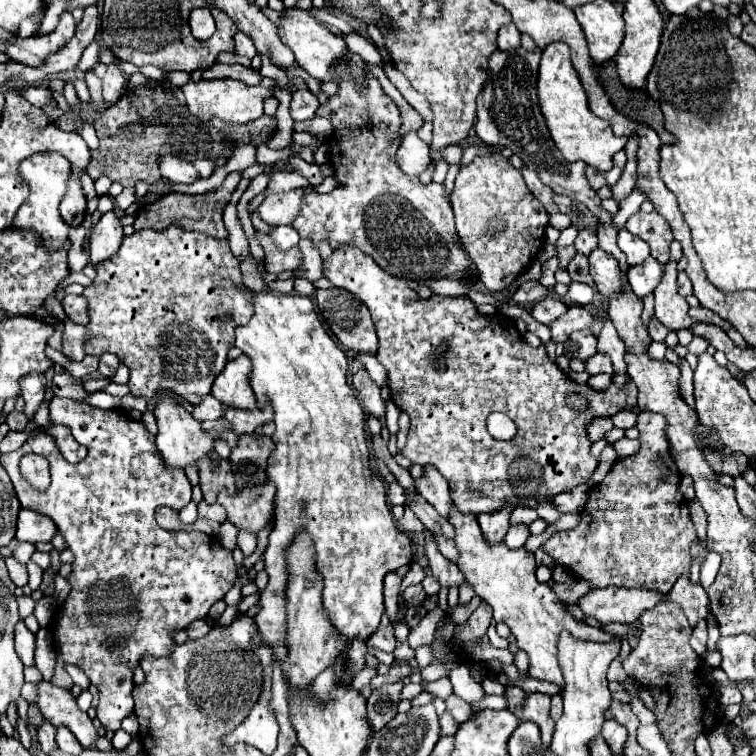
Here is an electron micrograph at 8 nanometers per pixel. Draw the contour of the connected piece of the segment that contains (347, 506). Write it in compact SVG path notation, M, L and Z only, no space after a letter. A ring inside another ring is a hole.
M268 290L268 292L258 292L258 294L252 292L252 296L254 296L252 302L254 302L256 314L250 318L250 322L248 322L246 326L236 328L236 342L234 342L234 344L252 360L250 384L252 384L254 394L256 394L256 398L258 398L258 408L262 408L264 402L268 400L268 402L272 404L272 408L274 408L274 422L276 422L276 432L274 432L274 436L272 436L274 450L272 450L272 454L270 454L270 458L268 458L268 468L266 468L268 480L276 484L276 494L274 498L274 530L272 530L272 534L270 534L270 544L268 544L268 548L266 548L266 552L264 552L264 564L266 564L266 572L268 572L270 580L268 580L266 590L260 592L260 606L262 606L262 610L260 610L258 616L254 618L254 622L256 622L256 626L258 626L258 632L260 632L254 642L260 642L260 648L256 650L256 654L260 656L262 666L264 666L264 692L262 692L260 700L256 702L256 706L252 708L250 716L248 716L232 734L224 736L222 740L224 740L226 746L234 746L236 742L246 742L246 744L250 744L250 746L256 746L256 748L262 750L264 754L272 754L272 752L276 750L278 722L276 722L274 712L272 712L272 708L270 708L270 676L272 676L272 658L276 658L278 664L280 664L280 662L284 662L286 652L288 652L288 650L286 650L286 644L284 644L284 638L286 638L286 594L284 594L284 590L286 590L286 582L288 582L288 578L286 578L286 550L295 536L302 532L308 532L308 534L312 536L312 540L314 540L316 566L318 566L318 572L324 576L324 594L322 594L322 598L324 598L324 608L328 610L334 628L336 628L338 632L342 632L342 634L348 638L348 644L354 640L354 636L360 636L362 640L368 640L368 636L378 628L380 616L382 616L382 612L384 612L382 580L384 580L384 576L386 576L388 572L394 572L396 568L400 568L400 566L404 566L404 564L408 564L408 562L412 560L412 546L410 546L410 538L408 538L404 532L400 532L400 530L396 528L396 522L394 522L394 518L392 518L392 512L390 512L390 508L388 508L388 504L386 504L386 486L384 486L384 482L382 482L382 480L372 472L372 468L370 468L370 462L368 462L370 450L368 450L366 432L364 432L364 412L362 412L362 406L360 406L360 402L358 402L354 390L346 384L346 370L348 370L346 354L338 348L338 344L332 340L332 336L328 334L328 330L322 326L318 314L316 314L316 310L314 310L312 300L306 298L306 296L300 296L300 294L278 294L278 292L274 294L274 292L270 292L270 290Z

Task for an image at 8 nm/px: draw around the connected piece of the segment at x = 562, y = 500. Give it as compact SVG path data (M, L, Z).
M582 484L574 490L568 490L568 498L566 494L560 494L556 500L554 500L554 506L560 510L560 512L580 512L586 504L586 496L588 496L588 486Z

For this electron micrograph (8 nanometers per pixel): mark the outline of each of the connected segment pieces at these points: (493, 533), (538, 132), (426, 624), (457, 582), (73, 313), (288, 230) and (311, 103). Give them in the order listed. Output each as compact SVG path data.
M506 506L506 510L494 510L494 514L478 514L480 528L490 544L504 540L506 530L510 528L512 510L514 510L514 506Z
M524 48L502 52L496 50L488 58L488 80L478 96L478 120L476 120L476 134L490 146L510 148L514 154L518 154L530 170L534 170L542 184L552 188L556 194L568 194L570 198L586 204L594 216L598 218L598 246L612 254L622 270L622 278L626 278L626 270L630 268L626 262L626 254L616 244L618 230L612 224L612 214L602 208L602 200L596 194L596 190L590 186L586 178L586 164L584 162L568 162L562 152L554 146L548 128L544 124L544 116L540 114L538 96L536 96L536 76L538 76L538 62L540 62L540 50L528 52Z
M434 608L432 612L426 614L426 618L416 626L412 628L410 636L408 636L408 642L412 648L418 648L418 646L424 646L424 644L432 644L434 642L434 632L436 632L436 626L438 622L444 618L444 612L440 608Z
M424 534L424 538L426 538L426 556L428 556L432 576L440 582L442 588L462 586L464 574L458 570L458 566L440 554L440 550L438 550L436 542L430 538L430 534Z
M68 294L64 300L62 300L62 306L64 306L64 312L66 316L76 322L76 324L88 324L88 302L84 296L74 296L74 294Z
M276 226L274 232L272 232L272 238L274 238L274 242L276 242L276 248L282 250L282 252L290 250L290 248L296 246L298 240L300 240L300 238L298 238L298 232L296 232L292 226Z
M292 78L292 82L298 86L298 92L292 94L292 102L290 102L292 118L294 120L310 120L310 118L314 118L314 112L320 106L318 98L308 90L308 86L300 78Z

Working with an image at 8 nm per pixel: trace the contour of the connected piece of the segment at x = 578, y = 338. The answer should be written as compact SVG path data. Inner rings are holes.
M580 330L574 332L566 342L564 342L564 354L568 358L578 358L578 360L588 360L596 354L596 334L592 330Z

